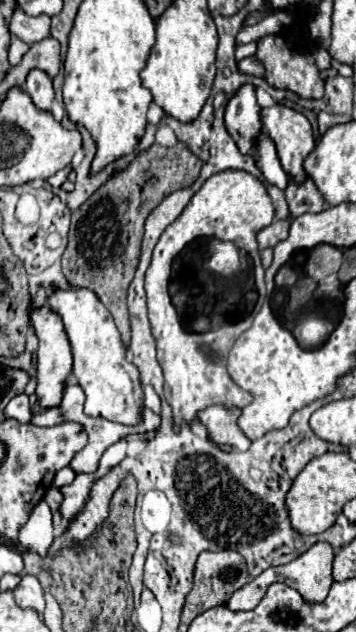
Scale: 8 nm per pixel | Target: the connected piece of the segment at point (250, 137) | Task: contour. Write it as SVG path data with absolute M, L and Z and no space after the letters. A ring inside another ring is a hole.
M242 85L238 93L228 101L226 105L226 129L244 151L244 155L252 153L256 147L256 135L262 131L262 119L260 119L260 107L256 103L256 93L252 85Z

